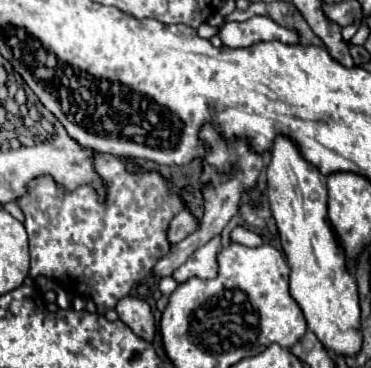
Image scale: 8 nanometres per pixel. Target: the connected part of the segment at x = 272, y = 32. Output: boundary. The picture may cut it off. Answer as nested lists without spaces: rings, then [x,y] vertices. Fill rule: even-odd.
[[[251,17],[247,21],[225,21],[219,31],[219,39],[227,47],[251,47],[261,41],[281,41],[285,45],[299,43],[299,35],[295,29],[285,29],[273,23],[269,17]]]

